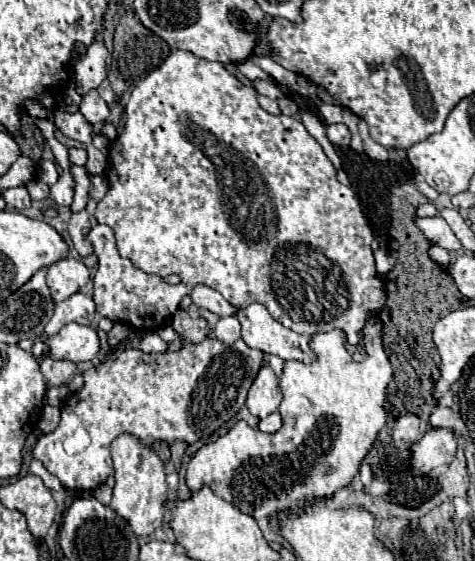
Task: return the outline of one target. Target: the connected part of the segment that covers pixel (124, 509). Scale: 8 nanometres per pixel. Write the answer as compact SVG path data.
M121 435L111 445L113 465L115 465L115 487L111 509L123 517L137 537L151 537L157 527L161 527L165 517L165 501L167 501L167 483L165 483L165 467L163 461L155 455L153 449L139 445L137 437Z

